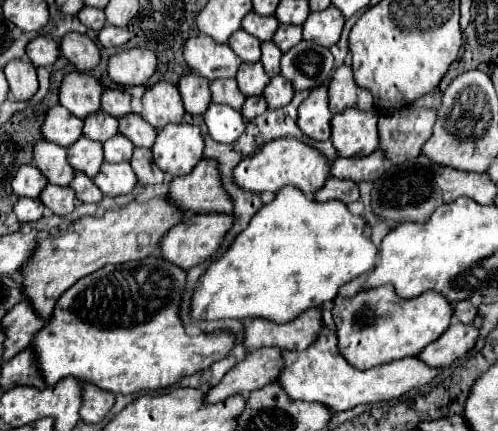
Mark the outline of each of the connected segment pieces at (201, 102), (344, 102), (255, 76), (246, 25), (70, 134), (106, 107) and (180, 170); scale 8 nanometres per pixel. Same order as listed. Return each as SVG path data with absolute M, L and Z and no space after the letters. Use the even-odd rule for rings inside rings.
M196 74L182 76L178 82L178 90L184 102L184 110L188 114L204 114L208 104L210 104L210 90L208 90L208 80Z
M342 64L336 68L330 86L330 110L334 114L346 110L346 108L360 108L360 110L374 110L374 98L370 92L364 92L362 86L354 82L352 68L348 64Z
M244 62L240 68L238 68L238 74L236 74L236 82L238 82L238 88L244 96L260 96L264 86L268 84L268 76L264 74L262 70L262 64L260 62Z
M248 12L242 18L242 30L256 36L260 42L270 40L274 36L276 28L278 28L278 20L274 16L256 16L254 12Z
M54 106L46 112L46 118L40 126L40 132L42 132L42 138L62 146L62 148L68 148L70 144L76 142L76 138L82 136L82 120L72 116L66 108L62 106Z
M104 90L102 98L100 98L100 110L108 112L114 118L120 118L120 116L132 112L130 94L126 94L124 90Z
M180 122L166 124L158 130L152 156L162 172L176 178L186 176L202 160L202 150L204 138L200 128L188 122Z

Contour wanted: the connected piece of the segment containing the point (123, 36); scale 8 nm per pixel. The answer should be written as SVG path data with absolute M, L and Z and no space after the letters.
M106 24L100 32L98 32L98 40L104 48L122 48L128 42L128 30L126 28L116 28Z

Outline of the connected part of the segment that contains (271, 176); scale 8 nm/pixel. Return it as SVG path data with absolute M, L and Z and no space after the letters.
M276 138L264 144L264 148L260 148L254 156L244 158L234 170L236 184L250 192L258 192L258 194L266 190L278 192L284 186L296 186L310 198L324 186L328 176L330 176L330 164L326 156L298 138Z

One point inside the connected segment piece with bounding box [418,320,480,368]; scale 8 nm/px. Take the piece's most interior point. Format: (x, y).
(459, 339)

